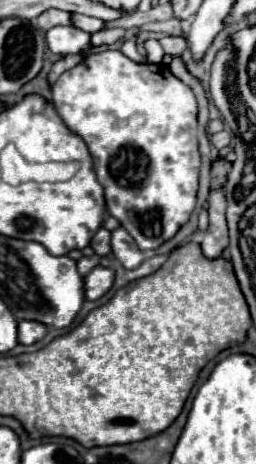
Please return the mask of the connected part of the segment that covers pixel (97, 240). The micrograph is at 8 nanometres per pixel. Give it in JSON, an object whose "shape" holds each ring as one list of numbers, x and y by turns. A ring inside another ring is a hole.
{"shape":[[100,228,100,230,94,234,90,246,94,248,94,252,96,252,98,256,108,256,108,254,110,254,110,232,108,232,106,228]]}

